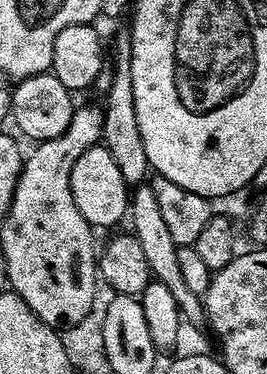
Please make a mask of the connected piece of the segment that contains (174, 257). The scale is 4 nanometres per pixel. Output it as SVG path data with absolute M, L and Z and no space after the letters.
M140 185L131 192L128 205L127 218L132 219L131 234L136 236L142 250L145 251L146 263L150 265L153 278L164 285L174 296L174 301L178 303L181 316L194 324L199 324L205 320L204 304L201 296L191 292L187 288L183 274L180 272L178 264L178 246L170 237L170 228L166 225L166 220L162 217L162 208L158 205L158 200L154 198L154 189L151 185Z

